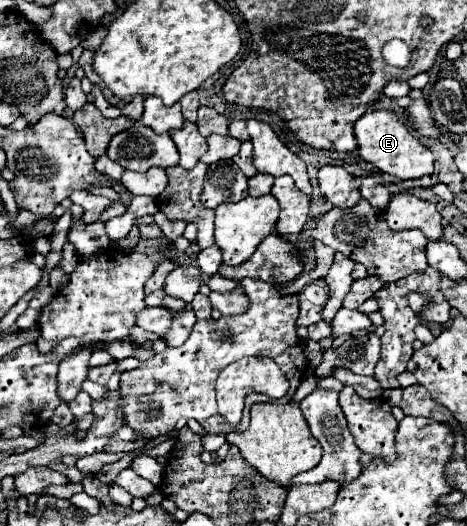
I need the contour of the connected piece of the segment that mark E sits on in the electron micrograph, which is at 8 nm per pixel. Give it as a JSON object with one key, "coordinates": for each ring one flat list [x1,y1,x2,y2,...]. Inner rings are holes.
{"coordinates":[[367,110,355,122,355,138,361,158,375,164,381,172,387,172,401,180,433,174,431,148,425,146,419,138,415,138,411,130,405,126,405,122,393,110]]}

